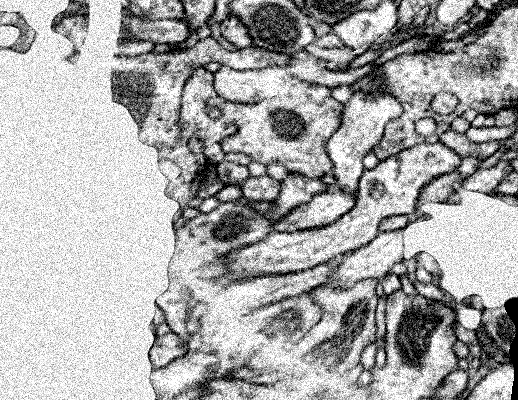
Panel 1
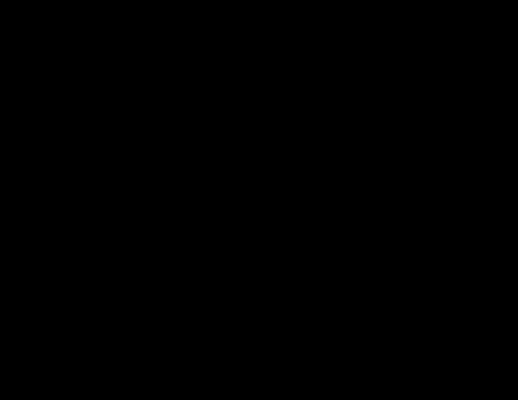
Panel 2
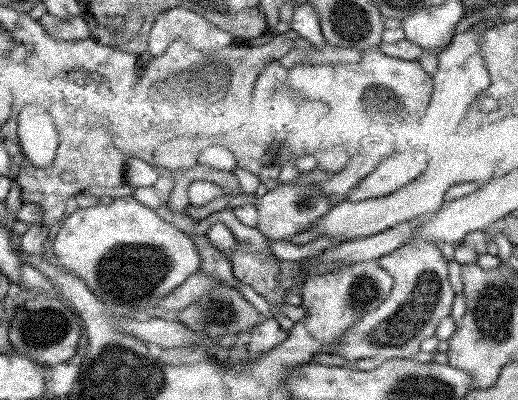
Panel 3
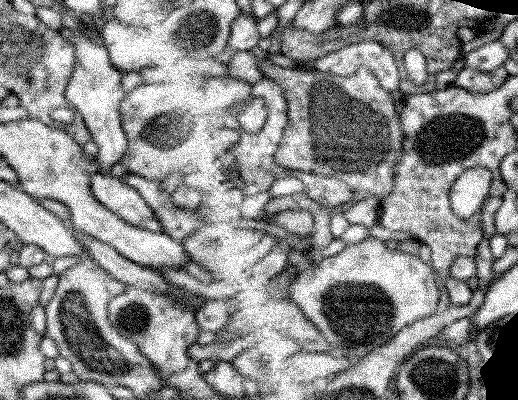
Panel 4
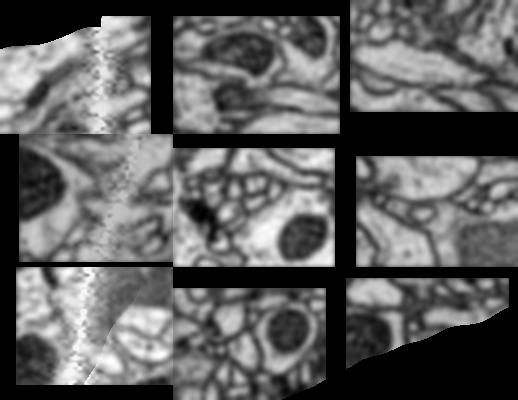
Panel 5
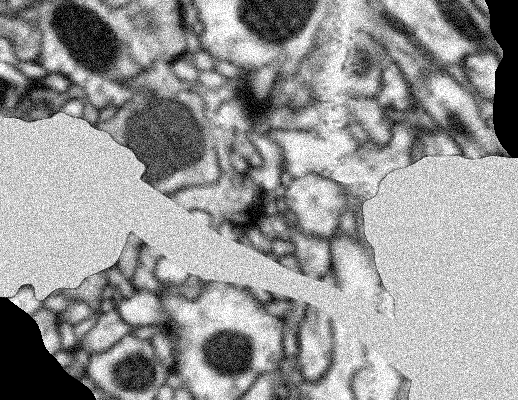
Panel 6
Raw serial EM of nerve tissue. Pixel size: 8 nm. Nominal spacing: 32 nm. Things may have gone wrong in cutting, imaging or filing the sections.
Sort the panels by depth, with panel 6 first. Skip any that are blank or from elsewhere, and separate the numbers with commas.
6, 5, 4, 3, 1

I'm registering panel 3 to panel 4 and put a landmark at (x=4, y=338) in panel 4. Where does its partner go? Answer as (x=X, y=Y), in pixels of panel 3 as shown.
(x=491, y=328)

